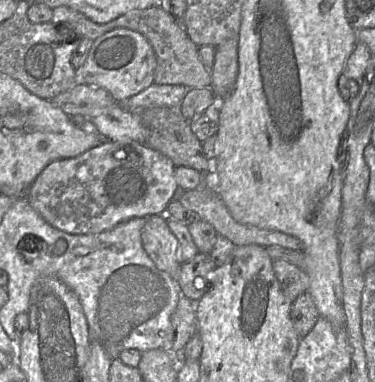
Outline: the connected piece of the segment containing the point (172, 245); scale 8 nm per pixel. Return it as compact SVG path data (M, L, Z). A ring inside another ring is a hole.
M166 215L147 217L141 232L142 245L158 269L174 278L180 268L178 241L168 226Z

